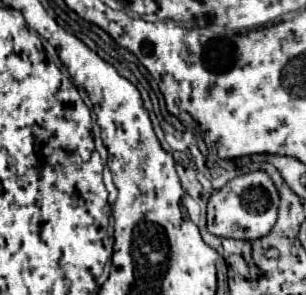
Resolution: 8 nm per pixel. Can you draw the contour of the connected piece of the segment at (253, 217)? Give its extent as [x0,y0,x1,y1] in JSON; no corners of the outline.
[207,171,279,239]

